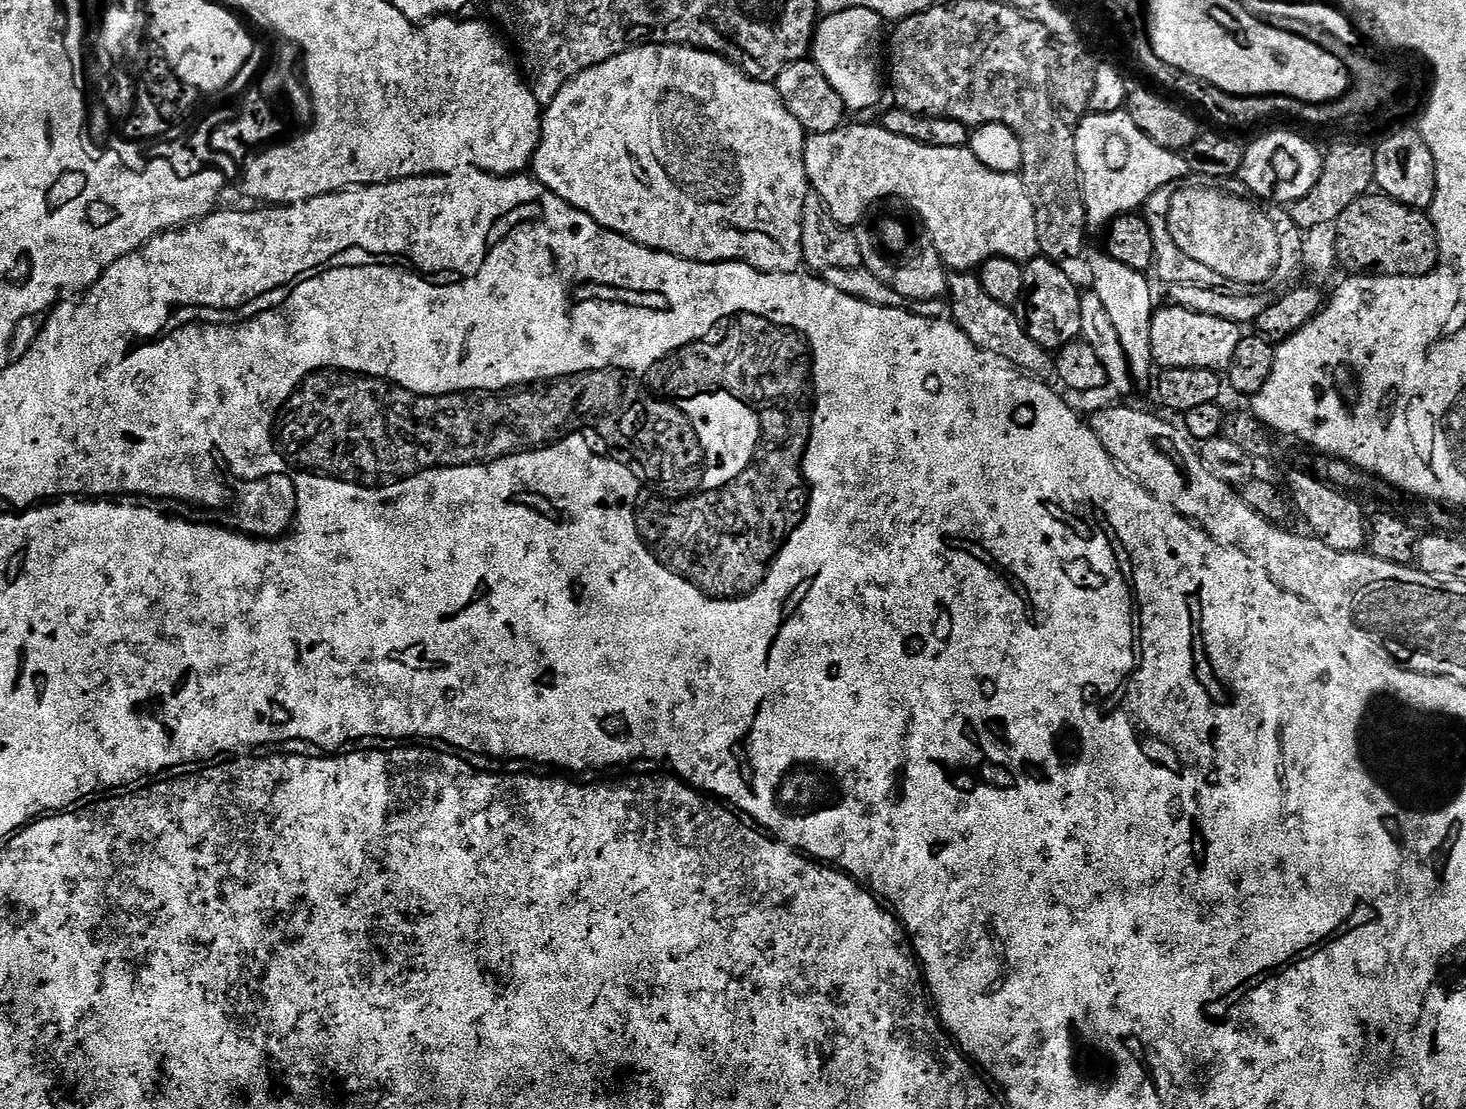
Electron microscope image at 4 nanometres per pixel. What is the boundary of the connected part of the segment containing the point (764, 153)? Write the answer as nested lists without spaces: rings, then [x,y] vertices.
[[[645,42],[639,47],[631,47],[628,51],[606,61],[594,68],[588,68],[584,72],[578,73],[573,79],[569,80],[568,85],[558,93],[542,112],[542,123],[540,125],[540,145],[536,148],[536,155],[532,157],[530,165],[534,173],[534,179],[546,190],[550,190],[558,198],[565,200],[571,208],[577,208],[580,212],[585,212],[601,228],[607,228],[609,232],[616,232],[619,236],[627,236],[636,244],[643,248],[650,248],[653,252],[668,252],[671,256],[678,256],[682,260],[692,260],[698,264],[731,264],[739,262],[748,264],[749,267],[760,274],[796,274],[801,271],[804,264],[804,255],[802,254],[802,214],[804,207],[808,205],[810,199],[810,185],[808,175],[806,174],[806,162],[804,161],[804,142],[806,133],[798,118],[786,110],[782,98],[778,94],[775,83],[764,84],[762,81],[748,76],[747,73],[733,65],[730,61],[724,60],[720,54],[707,52],[697,47],[681,46],[678,44],[657,44],[655,42]]]

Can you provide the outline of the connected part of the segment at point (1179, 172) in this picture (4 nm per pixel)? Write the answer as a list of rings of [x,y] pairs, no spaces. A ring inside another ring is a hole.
[[[1127,111],[1088,114],[1077,124],[1080,125],[1074,128],[1074,150],[1078,154],[1080,189],[1084,192],[1089,225],[1107,226],[1119,216],[1143,209],[1155,192],[1189,175],[1187,159],[1150,142],[1134,126]]]

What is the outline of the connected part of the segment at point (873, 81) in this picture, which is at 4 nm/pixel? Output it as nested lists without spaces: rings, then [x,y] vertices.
[[[864,7],[825,15],[816,27],[810,56],[823,77],[842,98],[845,109],[862,112],[874,107],[882,94],[880,52],[882,50],[883,17]]]

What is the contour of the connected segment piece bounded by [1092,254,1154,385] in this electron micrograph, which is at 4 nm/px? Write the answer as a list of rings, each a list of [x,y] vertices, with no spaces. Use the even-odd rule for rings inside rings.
[[[1100,254],[1092,260],[1092,284],[1094,294],[1098,298],[1102,298],[1102,306],[1106,306],[1106,314],[1110,314],[1110,322],[1114,322],[1114,330],[1118,332],[1118,342],[1122,344],[1122,350],[1126,356],[1128,369],[1132,375],[1133,381],[1137,385],[1144,384],[1153,379],[1154,361],[1152,358],[1152,347],[1150,346],[1150,326],[1152,325],[1152,317],[1154,315],[1154,307],[1152,308],[1152,292],[1144,285],[1145,277],[1132,271],[1132,269],[1117,264],[1115,260],[1111,260],[1106,254]]]

